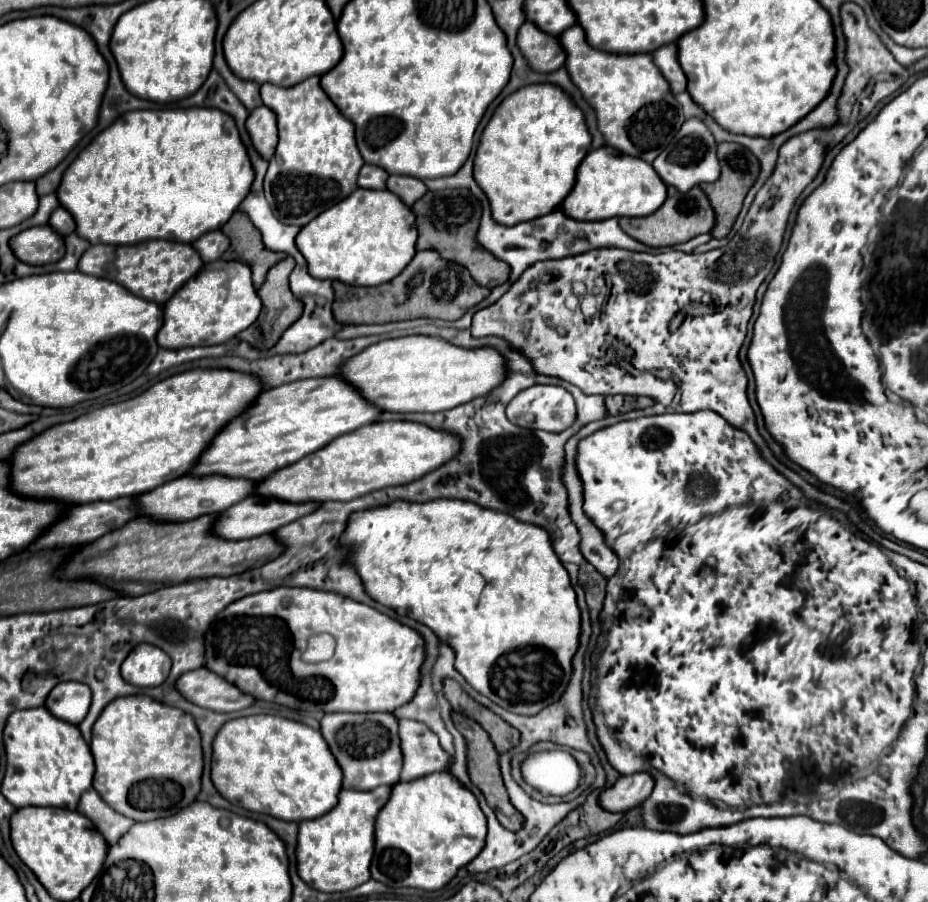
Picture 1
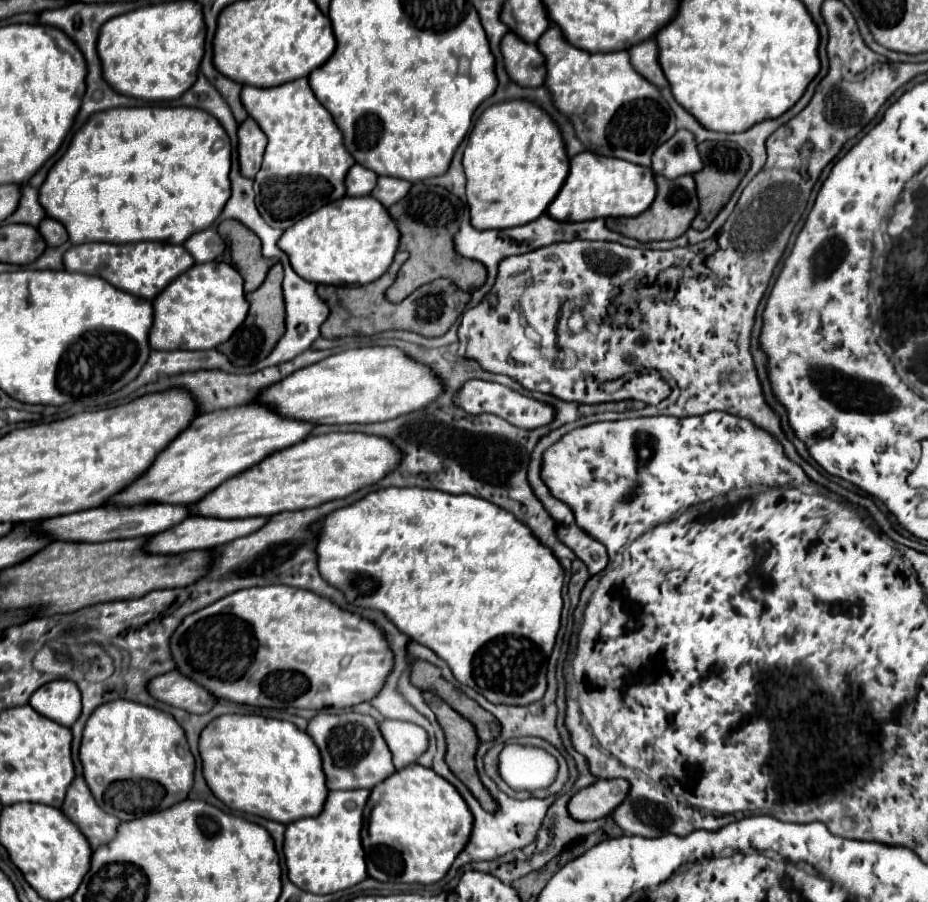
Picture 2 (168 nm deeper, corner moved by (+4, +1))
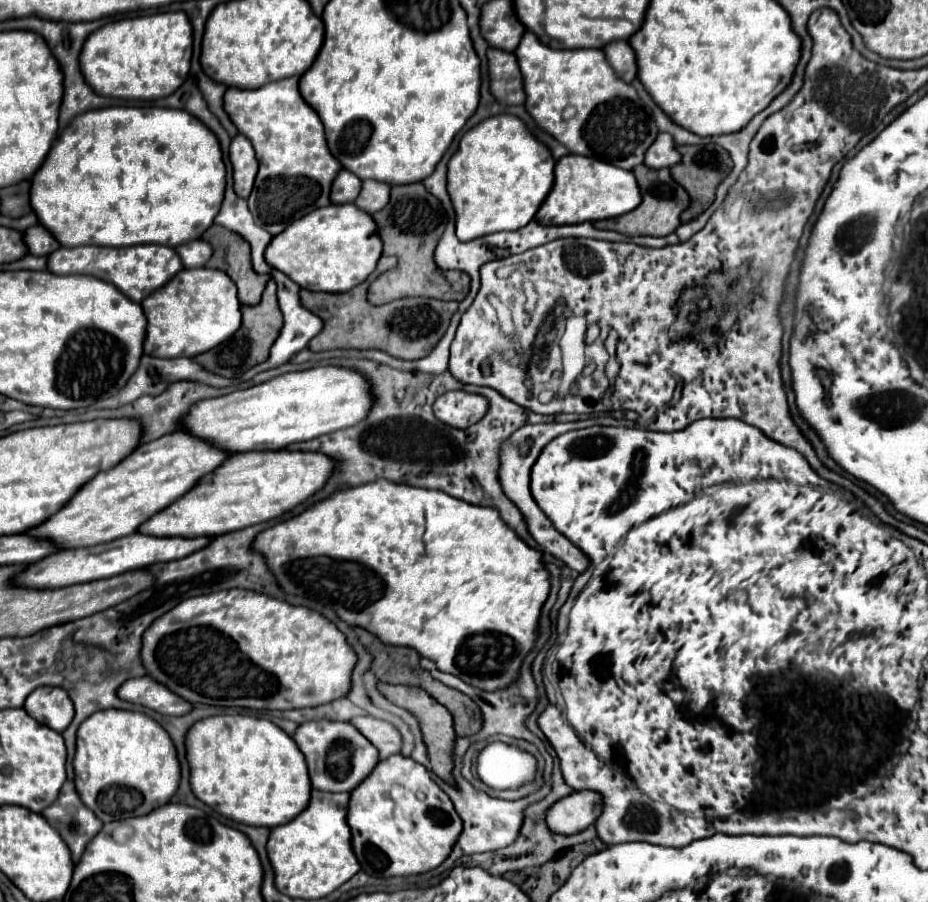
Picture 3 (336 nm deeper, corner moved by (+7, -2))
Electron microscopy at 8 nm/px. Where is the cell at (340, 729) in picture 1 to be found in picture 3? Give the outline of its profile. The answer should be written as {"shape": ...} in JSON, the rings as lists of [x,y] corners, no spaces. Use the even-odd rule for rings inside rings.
{"shape":[[[311,720],[299,724],[293,740],[305,754],[311,786],[325,792],[351,792],[379,762],[377,748],[349,722]]]}

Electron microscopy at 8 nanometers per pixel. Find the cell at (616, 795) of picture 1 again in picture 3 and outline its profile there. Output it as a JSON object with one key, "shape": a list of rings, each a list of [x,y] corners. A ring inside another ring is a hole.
{"shape":[[[573,792],[561,800],[557,800],[547,812],[545,822],[553,834],[571,836],[585,826],[591,826],[601,814],[601,796],[593,792]]]}

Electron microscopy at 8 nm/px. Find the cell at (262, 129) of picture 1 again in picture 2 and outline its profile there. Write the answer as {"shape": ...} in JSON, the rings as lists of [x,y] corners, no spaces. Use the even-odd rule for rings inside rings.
{"shape":[[[248,117],[240,125],[238,137],[240,137],[238,153],[240,153],[242,175],[254,177],[260,171],[262,157],[264,157],[264,151],[266,151],[266,145],[268,145],[268,137],[264,135],[264,131],[258,127],[258,123],[252,117]]]}

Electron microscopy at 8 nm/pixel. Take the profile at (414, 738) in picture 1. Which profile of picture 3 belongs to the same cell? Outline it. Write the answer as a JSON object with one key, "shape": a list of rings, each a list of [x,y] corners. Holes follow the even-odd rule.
{"shape":[[[355,716],[349,722],[353,722],[353,726],[357,726],[357,730],[379,750],[381,760],[401,750],[401,734],[389,722],[373,716]]]}

